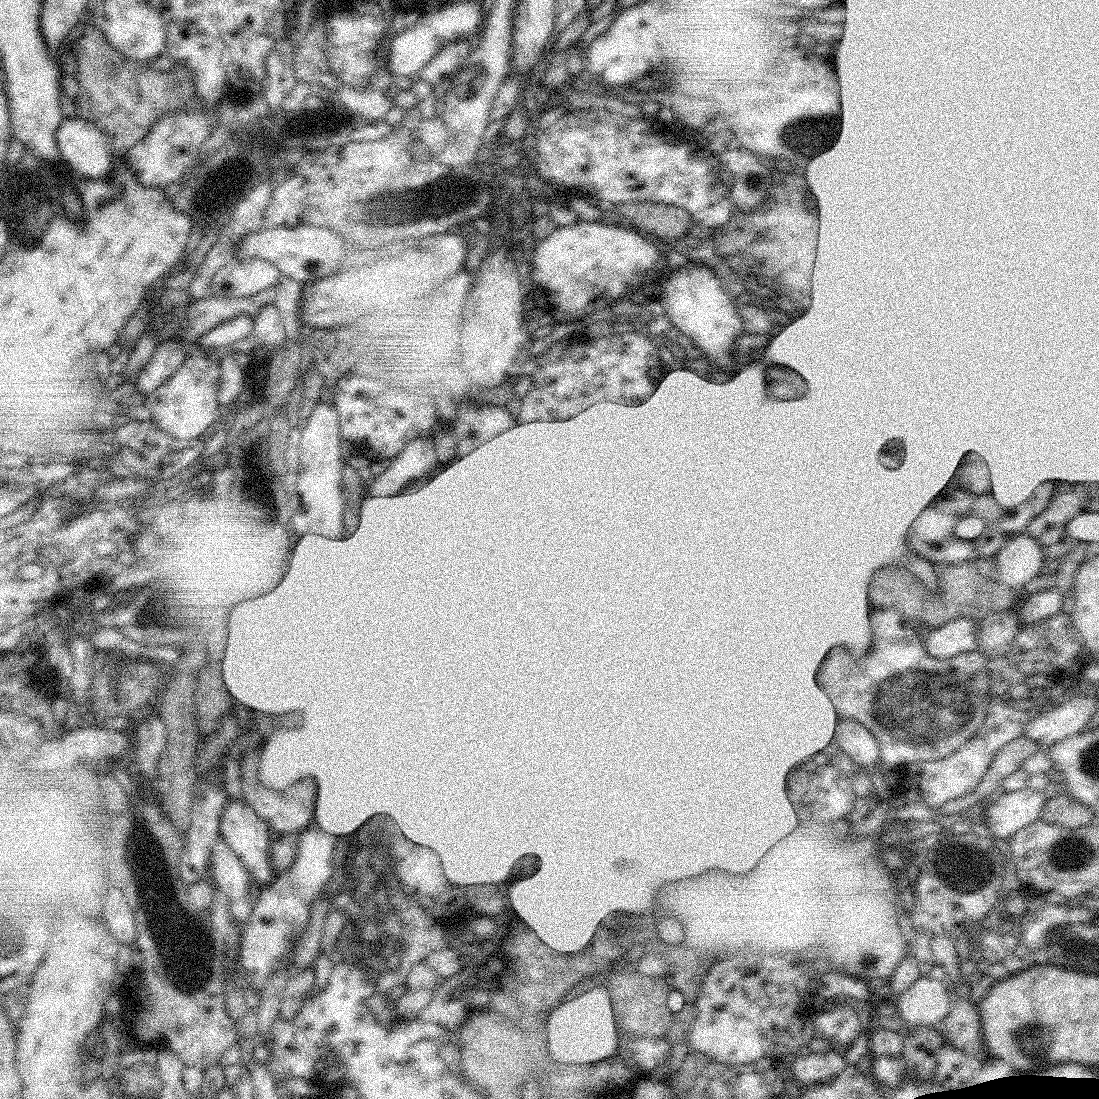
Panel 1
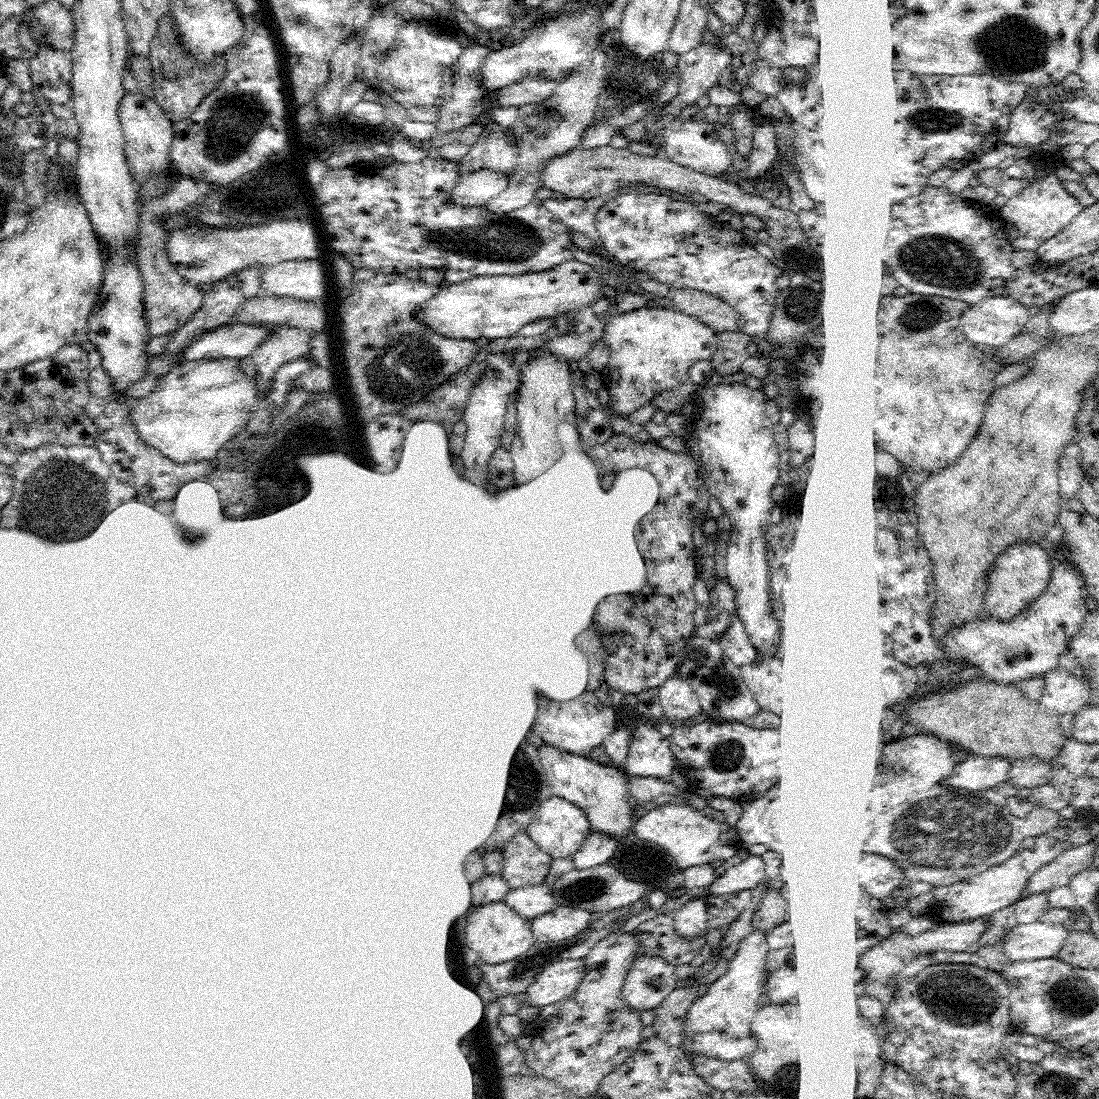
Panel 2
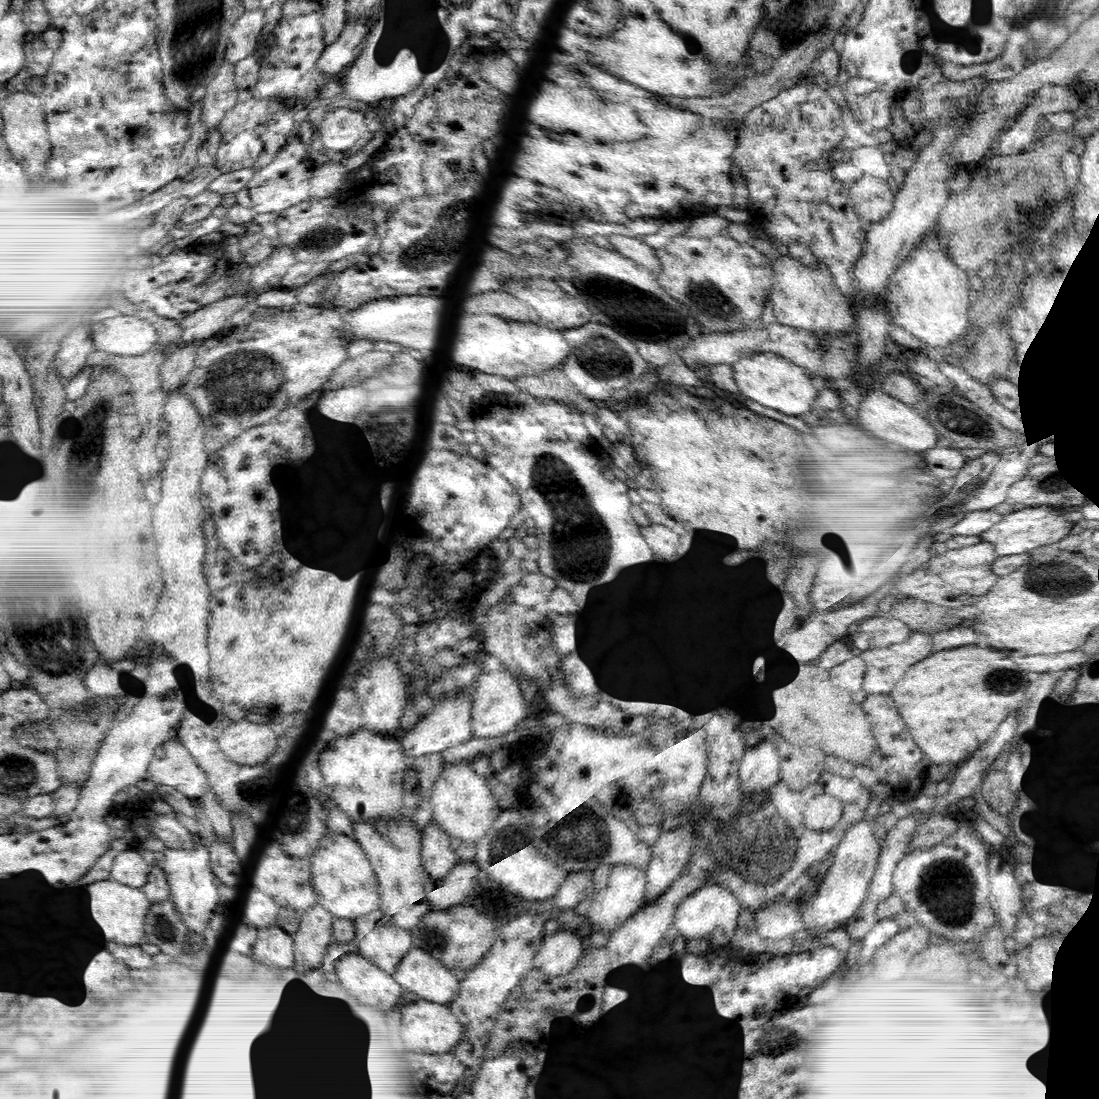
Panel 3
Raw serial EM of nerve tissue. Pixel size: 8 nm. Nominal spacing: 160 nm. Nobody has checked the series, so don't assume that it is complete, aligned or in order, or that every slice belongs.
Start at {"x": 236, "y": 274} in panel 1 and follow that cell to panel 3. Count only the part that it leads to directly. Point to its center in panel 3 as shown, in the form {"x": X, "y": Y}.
{"x": 126, "y": 335}

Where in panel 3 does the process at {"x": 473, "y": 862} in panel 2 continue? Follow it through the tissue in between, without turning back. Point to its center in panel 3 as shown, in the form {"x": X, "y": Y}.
{"x": 258, "y": 908}

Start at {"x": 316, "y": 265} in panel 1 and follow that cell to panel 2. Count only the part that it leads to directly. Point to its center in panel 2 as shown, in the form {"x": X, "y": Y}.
{"x": 203, "y": 254}

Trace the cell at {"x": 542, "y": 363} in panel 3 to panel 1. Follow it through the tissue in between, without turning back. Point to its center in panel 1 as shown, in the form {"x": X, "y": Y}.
{"x": 580, "y": 270}

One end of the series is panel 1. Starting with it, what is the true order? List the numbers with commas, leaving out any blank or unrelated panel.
1, 2, 3

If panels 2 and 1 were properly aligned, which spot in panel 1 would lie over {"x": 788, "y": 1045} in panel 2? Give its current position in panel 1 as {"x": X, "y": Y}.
{"x": 867, "y": 926}

